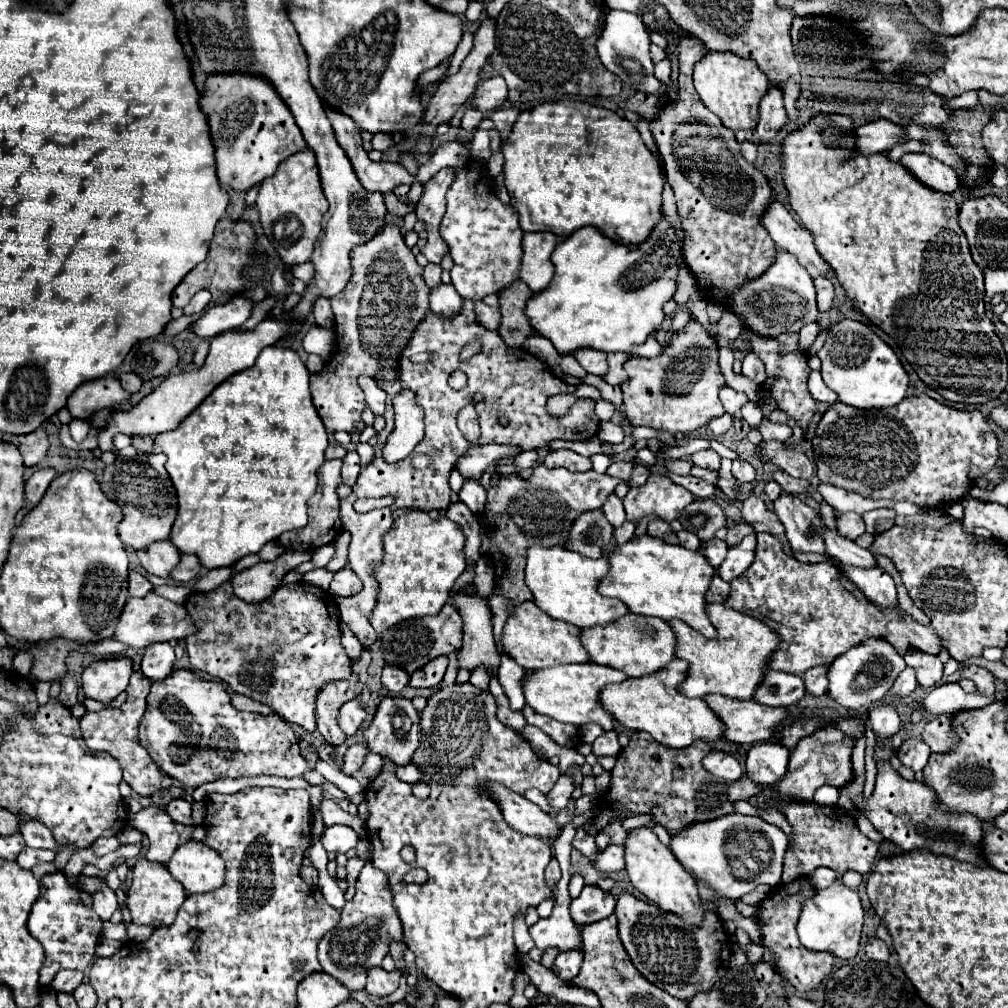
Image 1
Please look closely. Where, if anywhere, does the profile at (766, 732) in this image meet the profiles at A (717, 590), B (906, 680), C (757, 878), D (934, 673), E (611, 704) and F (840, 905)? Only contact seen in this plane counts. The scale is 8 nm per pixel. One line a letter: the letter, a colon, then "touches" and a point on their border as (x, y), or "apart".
A: apart
B: apart
C: apart
D: apart
E: touches (715, 715)
F: apart

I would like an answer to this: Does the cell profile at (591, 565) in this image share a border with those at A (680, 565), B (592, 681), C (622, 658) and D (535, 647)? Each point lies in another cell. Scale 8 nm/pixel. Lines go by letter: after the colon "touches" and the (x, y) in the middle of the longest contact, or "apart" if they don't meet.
A: touches (608, 596)
B: apart
C: touches (605, 623)
D: touches (554, 618)

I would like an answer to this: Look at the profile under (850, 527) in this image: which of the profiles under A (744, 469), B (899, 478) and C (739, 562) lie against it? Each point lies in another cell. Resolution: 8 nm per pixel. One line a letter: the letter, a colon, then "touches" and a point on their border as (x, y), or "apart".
A: apart
B: apart
C: apart

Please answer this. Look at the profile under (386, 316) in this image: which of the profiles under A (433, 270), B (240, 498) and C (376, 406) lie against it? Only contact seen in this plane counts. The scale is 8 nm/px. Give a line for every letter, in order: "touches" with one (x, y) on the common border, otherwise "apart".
A: touches (424, 279)
B: touches (315, 407)
C: touches (360, 386)

